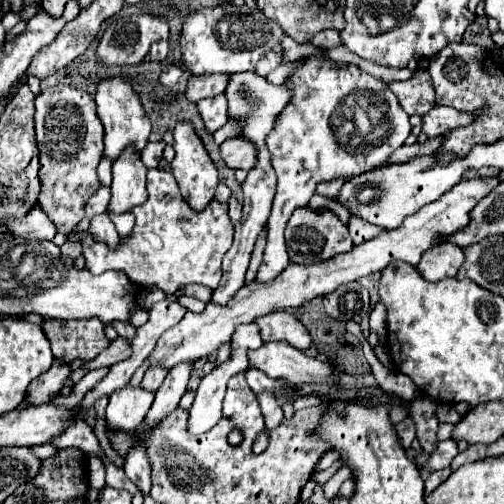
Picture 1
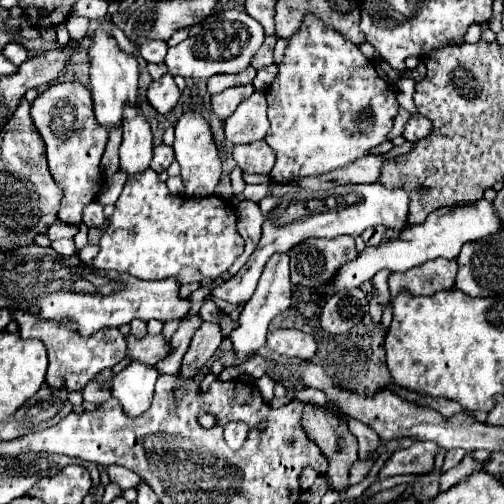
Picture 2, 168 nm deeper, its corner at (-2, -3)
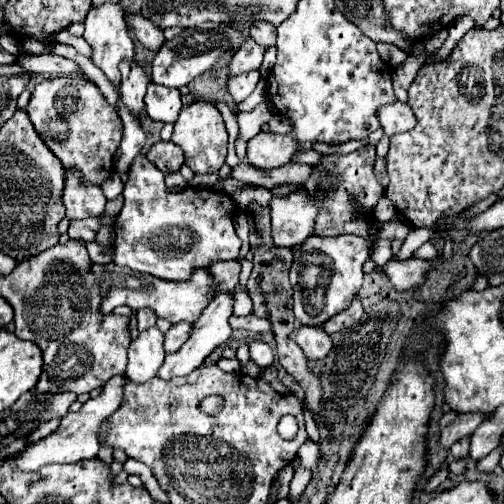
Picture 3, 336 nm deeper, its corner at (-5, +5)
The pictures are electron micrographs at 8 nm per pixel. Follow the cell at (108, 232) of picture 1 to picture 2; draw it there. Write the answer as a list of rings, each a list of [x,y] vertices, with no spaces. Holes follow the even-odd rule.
[[[95,200],[93,204],[87,204],[87,206],[85,206],[85,212],[83,212],[83,224],[85,224],[85,226],[93,228],[93,226],[103,224],[103,220],[105,220],[105,216],[103,216],[103,206],[101,206],[97,200]]]

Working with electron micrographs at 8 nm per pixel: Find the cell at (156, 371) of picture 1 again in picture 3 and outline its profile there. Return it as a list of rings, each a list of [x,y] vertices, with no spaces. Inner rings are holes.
[[[232,260],[232,262],[216,262],[208,268],[210,276],[218,282],[216,288],[222,290],[234,290],[238,284],[238,276],[240,276],[240,262]]]

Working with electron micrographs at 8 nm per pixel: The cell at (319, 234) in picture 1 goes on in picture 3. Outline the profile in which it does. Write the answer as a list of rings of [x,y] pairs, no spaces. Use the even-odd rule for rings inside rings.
[[[390,220],[390,222],[374,222],[370,234],[366,238],[344,234],[344,236],[310,236],[300,248],[294,250],[294,260],[290,268],[290,284],[294,288],[294,316],[300,324],[306,326],[322,326],[324,320],[332,318],[336,312],[344,310],[352,296],[362,286],[362,266],[368,260],[370,246],[380,238],[404,240],[410,232],[412,224],[408,220]]]

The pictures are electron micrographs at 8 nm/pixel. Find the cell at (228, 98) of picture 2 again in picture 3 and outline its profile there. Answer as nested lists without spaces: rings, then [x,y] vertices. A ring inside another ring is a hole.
[[[246,72],[240,76],[232,76],[228,80],[228,92],[234,98],[234,102],[238,104],[238,102],[246,100],[254,92],[258,80],[260,80],[260,72]]]

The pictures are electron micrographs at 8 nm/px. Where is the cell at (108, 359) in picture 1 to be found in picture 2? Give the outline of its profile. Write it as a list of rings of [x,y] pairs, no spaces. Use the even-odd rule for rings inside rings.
[[[163,334],[157,336],[145,336],[145,338],[135,338],[127,336],[127,356],[131,360],[139,360],[143,364],[157,364],[169,354],[169,342],[163,338]]]

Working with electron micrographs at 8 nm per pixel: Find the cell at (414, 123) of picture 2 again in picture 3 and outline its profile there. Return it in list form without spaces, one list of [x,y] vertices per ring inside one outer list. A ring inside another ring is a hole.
[[[398,102],[398,104],[388,104],[388,106],[380,108],[380,122],[382,122],[386,136],[394,136],[394,134],[412,130],[416,126],[418,118],[408,104]]]

